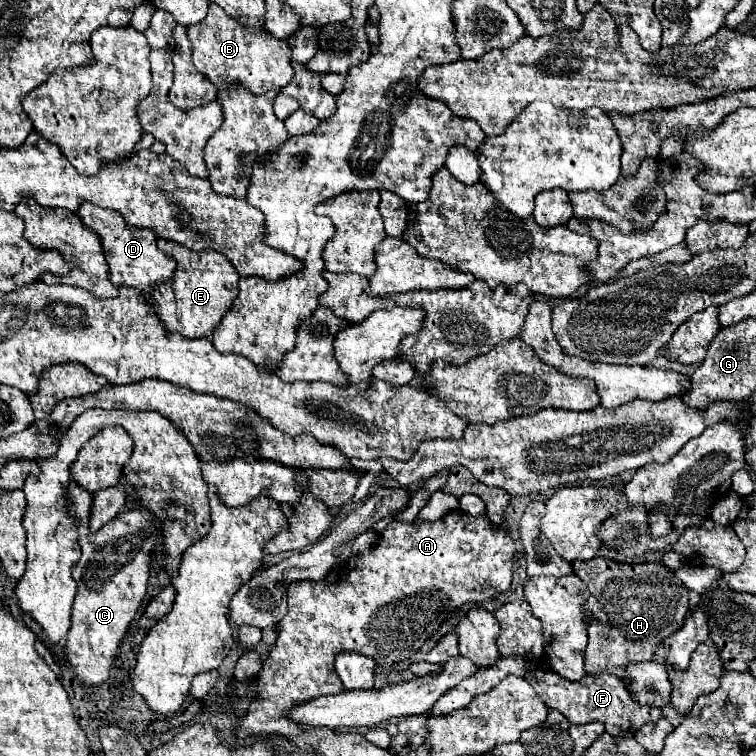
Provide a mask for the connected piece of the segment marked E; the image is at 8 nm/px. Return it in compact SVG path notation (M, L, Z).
M159 238L157 242L161 252L177 260L177 270L175 270L175 280L159 288L159 296L155 296L155 304L159 304L159 308L155 310L155 314L161 318L161 322L167 328L171 328L171 332L179 332L187 338L195 338L197 334L207 334L211 338L211 332L217 328L227 308L231 308L239 292L237 290L239 274L235 266L223 254L211 248L193 252L173 240Z

